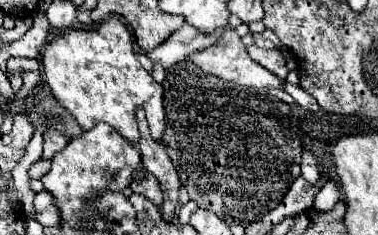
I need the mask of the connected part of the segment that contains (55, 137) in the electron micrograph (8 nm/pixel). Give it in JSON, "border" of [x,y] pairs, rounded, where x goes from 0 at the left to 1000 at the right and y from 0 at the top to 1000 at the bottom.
{"border":[[[122,549],[116,557],[116,651],[111,677],[138,677],[143,651],[153,651],[185,591],[153,557],[153,549]]]}

